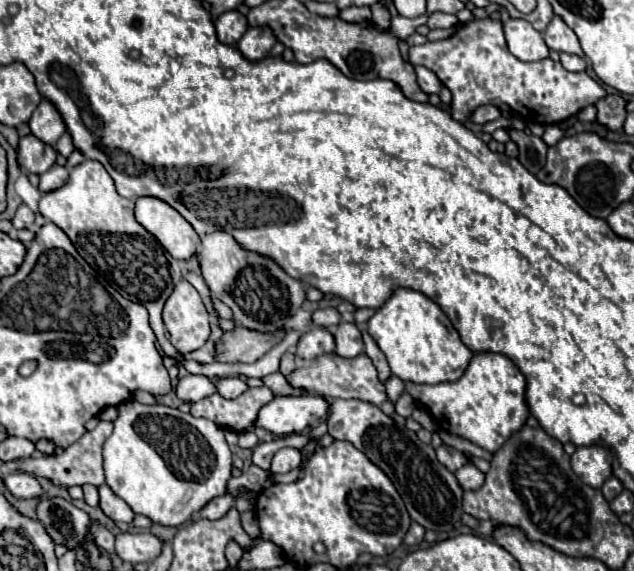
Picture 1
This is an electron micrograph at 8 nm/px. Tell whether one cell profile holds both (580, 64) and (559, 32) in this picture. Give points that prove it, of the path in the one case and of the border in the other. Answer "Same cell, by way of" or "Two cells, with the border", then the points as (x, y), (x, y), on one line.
Two cells, with the border (560, 53), (573, 53), (574, 55), (585, 57)

